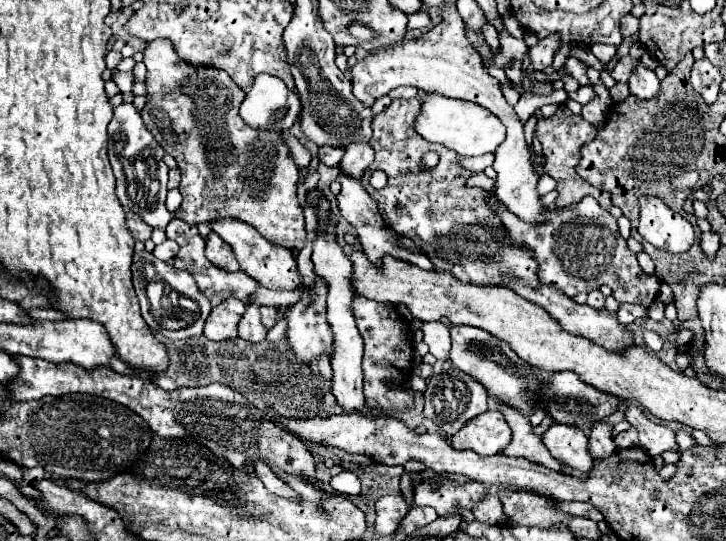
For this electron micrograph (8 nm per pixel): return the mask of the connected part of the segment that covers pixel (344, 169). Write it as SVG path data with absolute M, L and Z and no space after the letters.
M349 144L345 148L343 160L339 162L339 170L341 174L353 180L361 180L363 172L369 168L371 162L373 162L373 148L369 144Z

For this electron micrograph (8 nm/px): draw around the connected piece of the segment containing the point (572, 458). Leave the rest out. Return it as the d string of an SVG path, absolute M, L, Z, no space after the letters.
M553 424L543 434L543 442L561 464L579 472L591 470L593 458L589 454L589 442L579 428L569 424Z

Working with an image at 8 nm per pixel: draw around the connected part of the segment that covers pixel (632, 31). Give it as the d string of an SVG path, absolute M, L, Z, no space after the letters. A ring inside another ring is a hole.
M631 14L621 18L621 34L623 34L623 38L637 36L639 34L639 18L635 18Z

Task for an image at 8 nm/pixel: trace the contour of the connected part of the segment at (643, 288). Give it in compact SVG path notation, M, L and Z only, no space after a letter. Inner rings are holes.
M489 190L485 200L501 218L511 244L523 246L533 252L533 258L539 262L537 276L543 284L557 286L571 298L579 292L591 292L597 290L601 284L607 284L613 290L613 298L617 302L641 304L645 308L657 298L661 282L641 270L635 252L629 250L625 238L621 238L619 234L617 220L607 210L603 210L593 196L585 196L573 206L545 212L545 222L535 226L511 214L511 210L507 210L505 204L497 198L495 190Z

